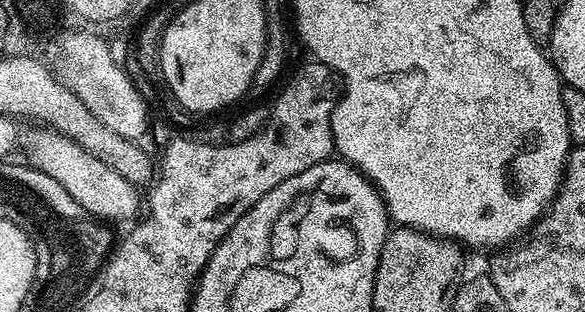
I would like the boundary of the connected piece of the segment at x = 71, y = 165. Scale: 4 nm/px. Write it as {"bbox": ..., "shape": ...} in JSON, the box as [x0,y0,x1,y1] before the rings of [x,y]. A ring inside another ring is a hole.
{"bbox":[29,131,139,222],"shape":[[[42,131],[34,137],[34,142],[30,145],[29,164],[35,169],[43,172],[44,175],[51,176],[84,207],[85,211],[91,213],[95,219],[105,219],[107,222],[122,221],[125,217],[137,218],[138,213],[138,193],[139,190],[131,181],[124,179],[112,167],[100,163],[86,149],[82,149],[72,139],[68,139],[62,133],[53,131]]]}

